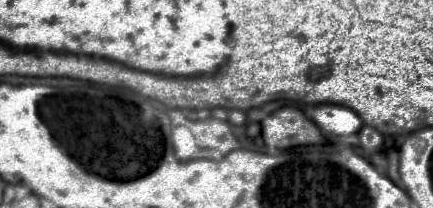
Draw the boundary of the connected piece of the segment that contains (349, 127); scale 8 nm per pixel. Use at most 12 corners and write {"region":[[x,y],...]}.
{"region":[[318,104],[312,120],[324,134],[358,134],[364,126],[354,110]]}

